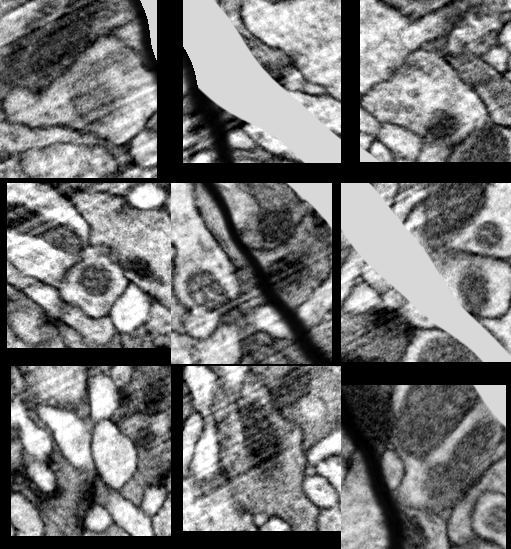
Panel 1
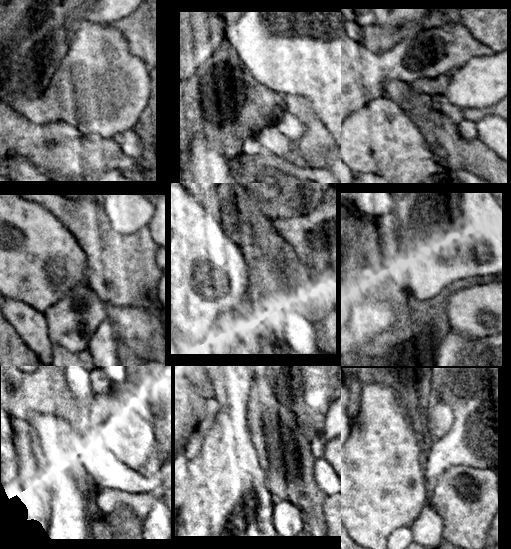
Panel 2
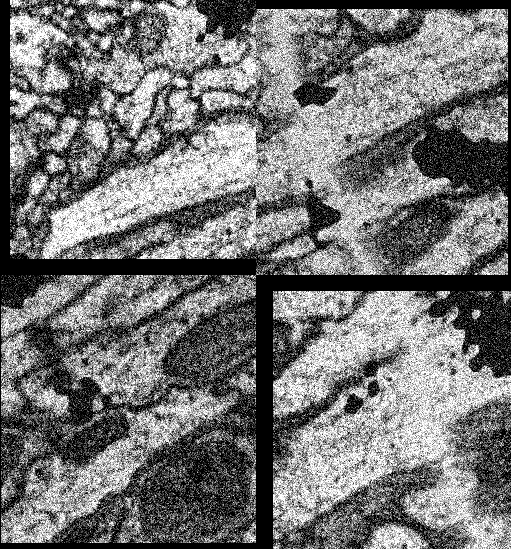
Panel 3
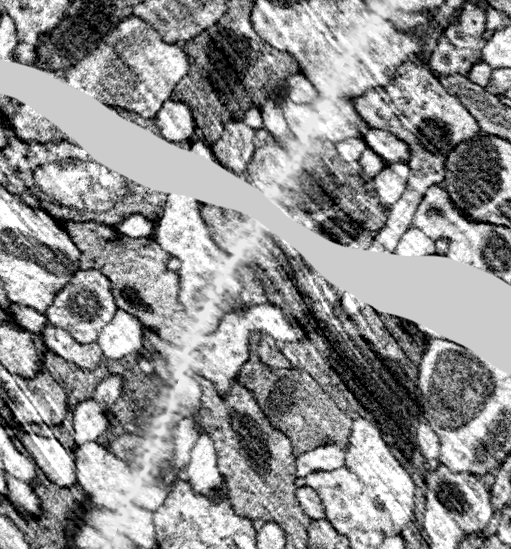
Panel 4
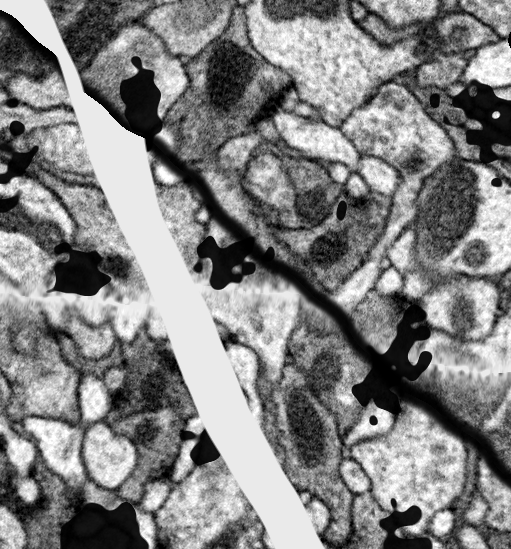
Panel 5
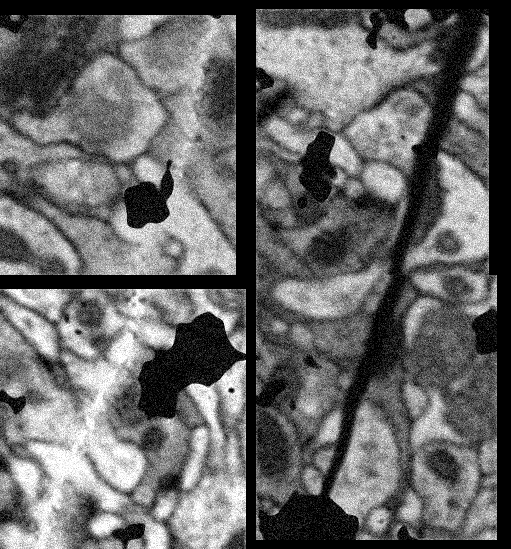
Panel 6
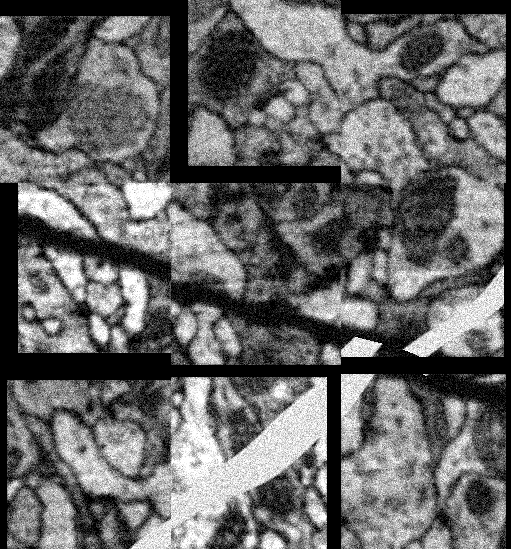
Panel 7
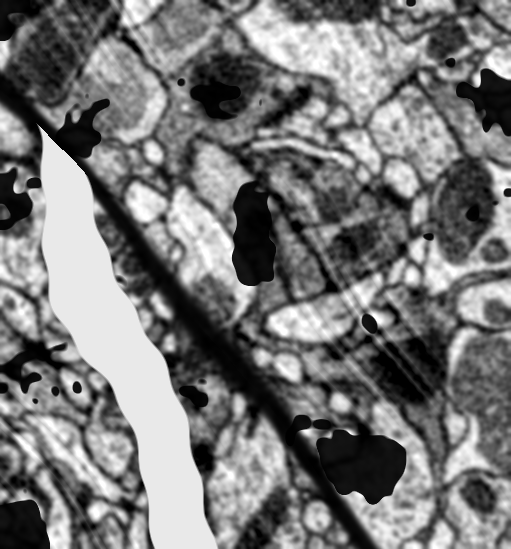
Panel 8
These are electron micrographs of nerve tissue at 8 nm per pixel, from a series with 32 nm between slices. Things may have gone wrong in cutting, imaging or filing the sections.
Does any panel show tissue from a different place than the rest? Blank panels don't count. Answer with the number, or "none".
3

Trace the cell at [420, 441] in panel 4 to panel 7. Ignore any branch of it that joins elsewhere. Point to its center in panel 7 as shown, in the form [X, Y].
[454, 410]

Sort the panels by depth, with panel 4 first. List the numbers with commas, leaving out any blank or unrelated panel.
4, 1, 5, 6, 8, 2, 7

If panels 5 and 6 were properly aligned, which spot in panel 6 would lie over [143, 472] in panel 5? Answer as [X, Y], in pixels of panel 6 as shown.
[152, 479]

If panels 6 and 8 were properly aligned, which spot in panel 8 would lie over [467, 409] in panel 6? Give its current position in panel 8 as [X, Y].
[503, 435]

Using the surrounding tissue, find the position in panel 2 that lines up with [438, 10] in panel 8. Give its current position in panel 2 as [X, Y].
[415, 23]

